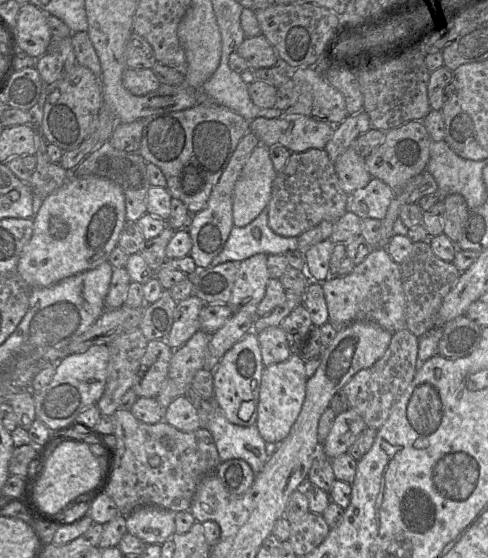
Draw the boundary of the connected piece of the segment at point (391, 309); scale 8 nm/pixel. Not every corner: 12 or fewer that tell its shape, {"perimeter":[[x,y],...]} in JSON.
{"perimeter":[[386,248],[322,282],[329,322],[406,329],[400,266]]}

